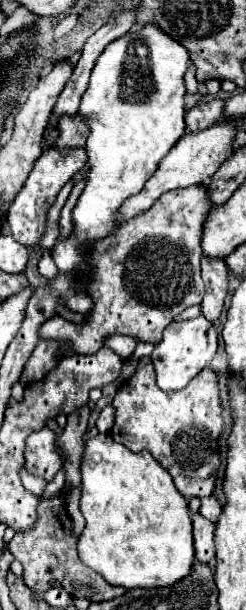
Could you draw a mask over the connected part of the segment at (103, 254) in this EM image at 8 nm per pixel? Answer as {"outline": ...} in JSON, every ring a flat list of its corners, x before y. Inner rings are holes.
{"outline":[[203,186,165,192,149,212,121,224,113,236,97,240,89,254,89,266,75,284,93,300,93,308,85,314,85,322,75,324,63,316,53,316,39,330,41,340,61,342,57,360,69,352,95,354,111,334,159,344,167,324,185,308,201,304,205,296,199,272,203,256,201,234,209,210,211,206]]}

